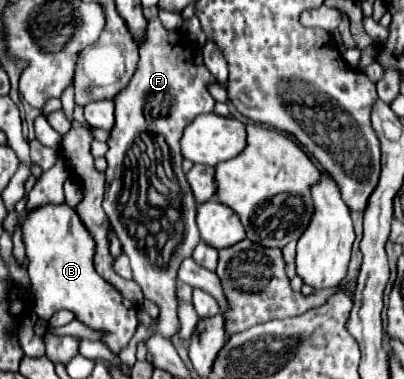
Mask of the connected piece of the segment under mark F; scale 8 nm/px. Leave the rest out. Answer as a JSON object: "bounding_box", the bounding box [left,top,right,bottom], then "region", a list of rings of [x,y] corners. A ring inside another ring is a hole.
{"bounding_box":[104,17,216,339],"region":[[[158,17],[148,21],[148,27],[144,29],[142,41],[140,41],[140,61],[138,69],[132,75],[128,87],[116,95],[114,107],[116,107],[116,123],[110,131],[108,139],[108,169],[106,169],[106,193],[104,193],[104,211],[110,219],[110,225],[114,227],[114,233],[118,235],[124,253],[130,259],[134,281],[142,287],[142,293],[146,299],[154,301],[160,309],[158,321],[156,321],[156,333],[164,335],[166,339],[172,339],[180,331],[180,319],[178,319],[178,295],[176,295],[176,269],[180,263],[188,257],[192,257],[192,251],[196,243],[200,243],[198,227],[196,227],[196,201],[192,197],[192,191],[188,187],[188,181],[182,173],[182,155],[180,155],[180,137],[184,127],[194,121],[202,113],[214,111],[214,97],[208,91],[208,85],[216,83],[212,79],[212,73],[204,67],[204,63],[194,61],[194,45],[188,43],[188,39],[180,31],[168,31]],[[148,189],[154,189],[154,195],[162,195],[160,205],[148,205],[138,203],[146,201]]]}

